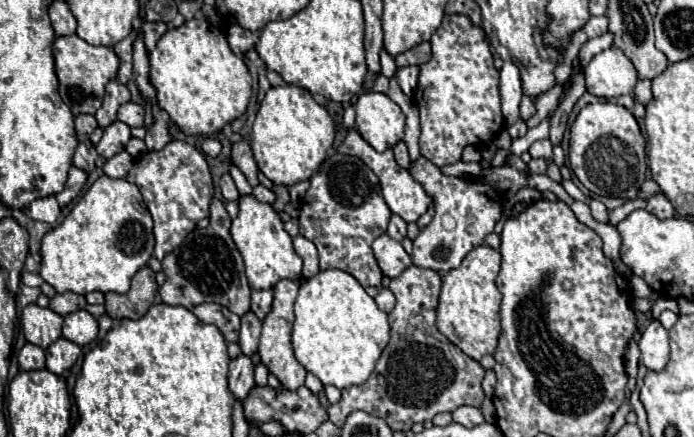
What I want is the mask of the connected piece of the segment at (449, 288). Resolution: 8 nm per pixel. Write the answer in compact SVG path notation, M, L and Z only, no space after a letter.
M479 245L473 251L469 251L469 255L461 261L457 269L451 269L443 275L443 287L437 307L437 329L475 361L497 349L497 339L501 333L501 293L495 285L495 279L499 275L499 265L499 251L491 249L489 245Z

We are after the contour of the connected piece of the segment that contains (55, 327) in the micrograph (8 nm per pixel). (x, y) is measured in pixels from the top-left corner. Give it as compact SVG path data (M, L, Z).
M35 303L27 305L21 313L21 325L25 339L47 349L55 339L61 337L63 317L51 311L49 307L39 307Z

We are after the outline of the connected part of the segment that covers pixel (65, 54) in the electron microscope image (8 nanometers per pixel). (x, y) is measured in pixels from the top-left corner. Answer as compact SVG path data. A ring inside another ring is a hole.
M77 35L69 37L55 37L53 45L53 57L55 57L55 73L59 79L59 95L67 103L73 115L81 113L95 113L101 107L105 85L107 81L117 77L119 59L111 47L95 47L79 39Z

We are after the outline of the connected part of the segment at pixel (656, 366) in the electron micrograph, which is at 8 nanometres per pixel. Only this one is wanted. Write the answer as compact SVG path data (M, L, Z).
M653 319L645 327L645 331L639 339L639 349L641 349L641 359L647 369L661 371L667 365L667 361L669 361L669 335L667 335L667 329L657 319Z

